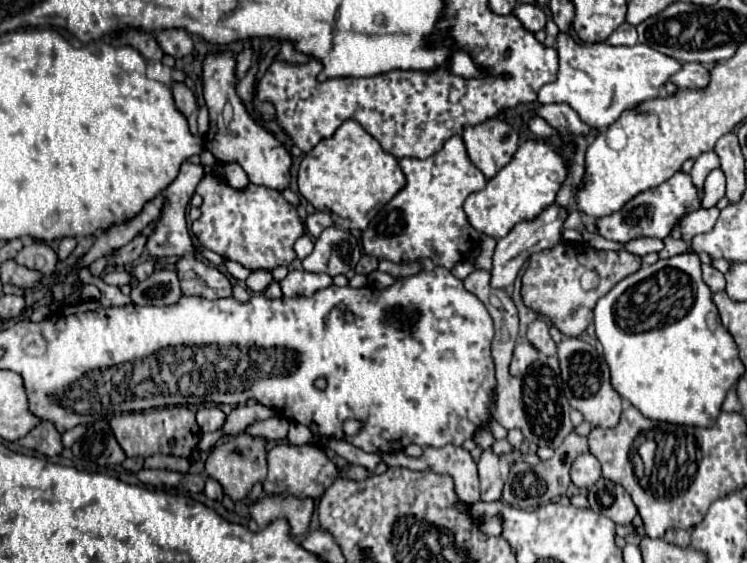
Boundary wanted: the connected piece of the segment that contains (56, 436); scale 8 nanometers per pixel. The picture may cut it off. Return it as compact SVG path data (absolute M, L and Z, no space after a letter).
M41 420L27 436L23 436L19 440L19 444L23 448L31 448L31 450L35 450L47 458L53 458L53 456L61 454L61 450L63 450L61 434L57 432L55 424L47 422L47 420Z

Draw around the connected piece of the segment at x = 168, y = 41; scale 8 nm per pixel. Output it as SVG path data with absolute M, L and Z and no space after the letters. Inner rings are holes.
M163 30L163 32L157 32L155 38L157 38L157 44L161 46L161 50L177 60L191 54L191 50L193 50L191 36L185 30Z

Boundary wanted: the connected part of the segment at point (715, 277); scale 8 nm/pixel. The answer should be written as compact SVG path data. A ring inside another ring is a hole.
M702 264L702 278L707 282L707 285L711 288L711 292L713 292L713 294L715 294L715 292L725 290L725 276L723 272L719 272L717 268L713 268L713 266L707 264Z

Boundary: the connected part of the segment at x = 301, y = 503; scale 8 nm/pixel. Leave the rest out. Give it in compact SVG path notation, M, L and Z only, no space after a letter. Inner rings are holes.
M267 496L251 506L251 518L265 528L267 524L285 518L291 528L291 536L301 536L309 530L311 516L315 510L313 498L293 498L293 496Z

